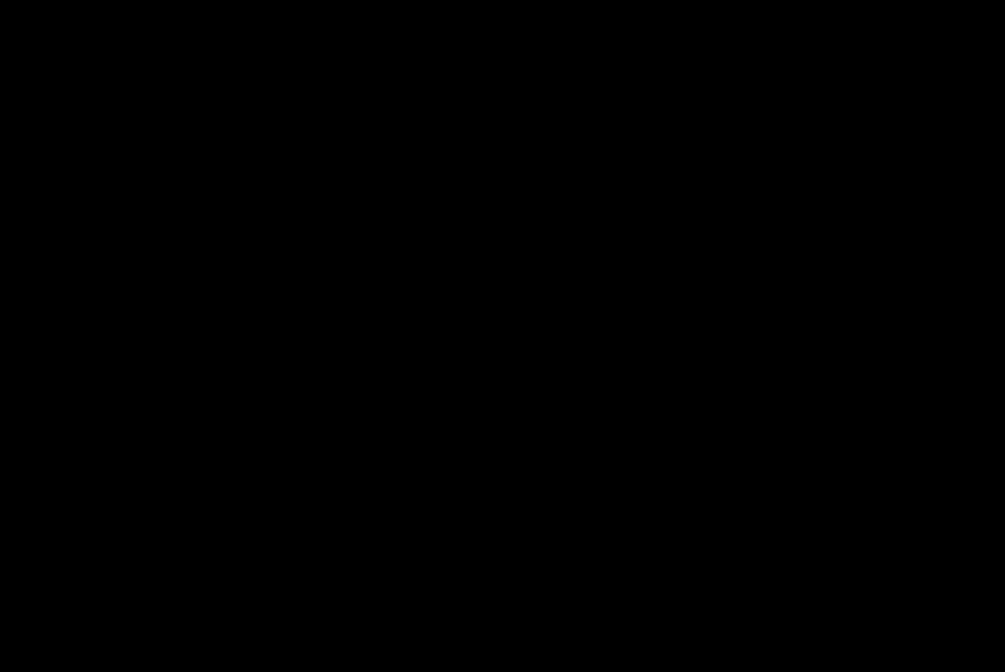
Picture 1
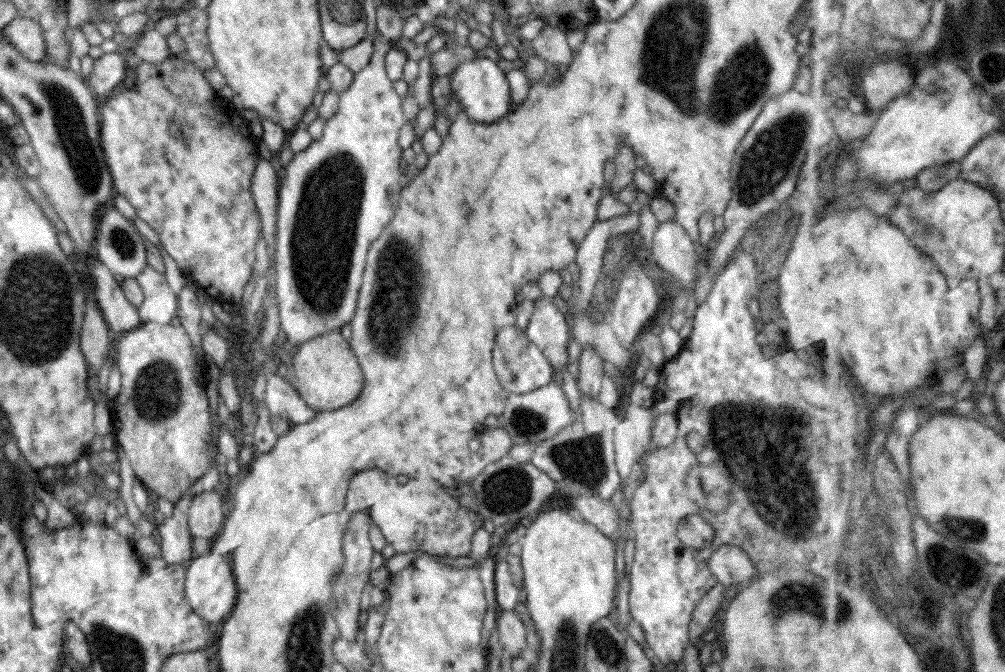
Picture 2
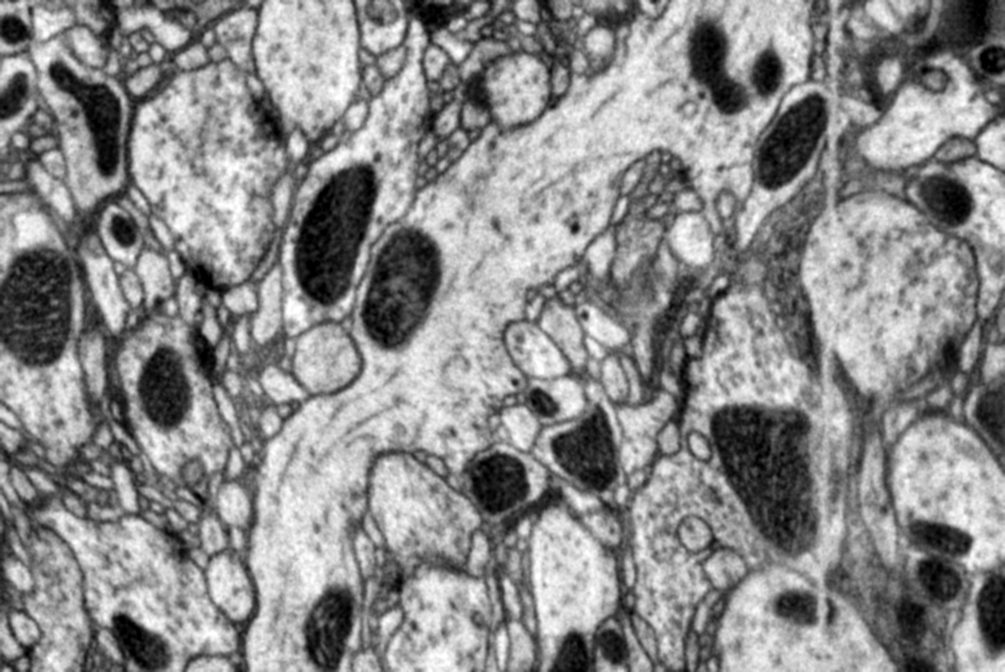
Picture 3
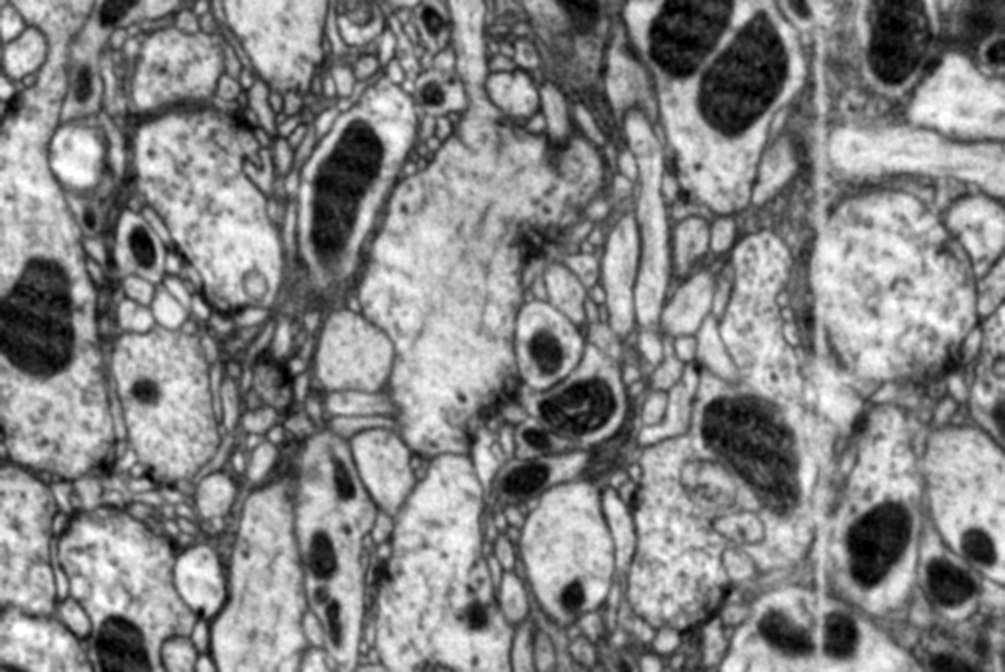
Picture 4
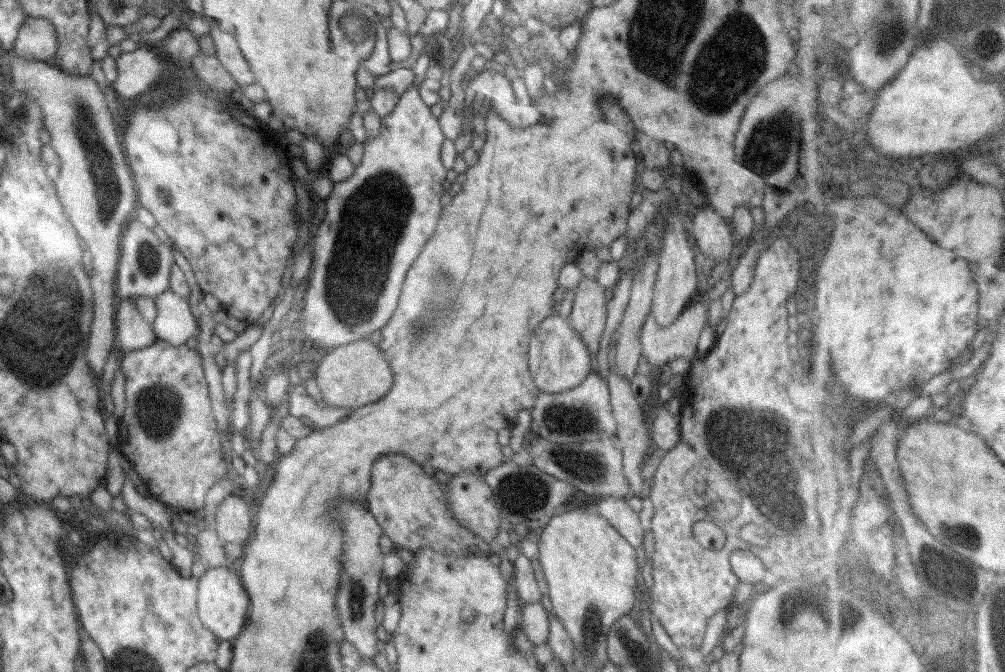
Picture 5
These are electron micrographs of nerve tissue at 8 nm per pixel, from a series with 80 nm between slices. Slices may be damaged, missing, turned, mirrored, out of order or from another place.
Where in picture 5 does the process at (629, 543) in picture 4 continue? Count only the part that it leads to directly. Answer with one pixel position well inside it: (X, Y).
(618, 513)

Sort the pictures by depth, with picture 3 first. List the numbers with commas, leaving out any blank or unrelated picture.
3, 2, 5, 4

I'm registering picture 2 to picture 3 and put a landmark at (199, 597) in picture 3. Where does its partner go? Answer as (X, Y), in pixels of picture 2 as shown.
(175, 599)

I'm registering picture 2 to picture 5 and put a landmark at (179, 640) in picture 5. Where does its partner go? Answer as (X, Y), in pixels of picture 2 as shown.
(164, 622)

